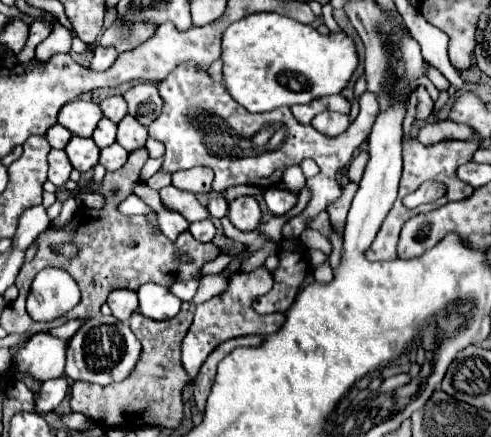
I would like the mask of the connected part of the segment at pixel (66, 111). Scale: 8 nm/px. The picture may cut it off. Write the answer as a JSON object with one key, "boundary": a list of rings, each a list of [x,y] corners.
{"boundary":[[[73,100],[65,104],[59,112],[57,122],[65,126],[71,134],[81,136],[81,138],[91,138],[97,122],[103,118],[101,108],[93,102],[83,102],[83,100]]]}

